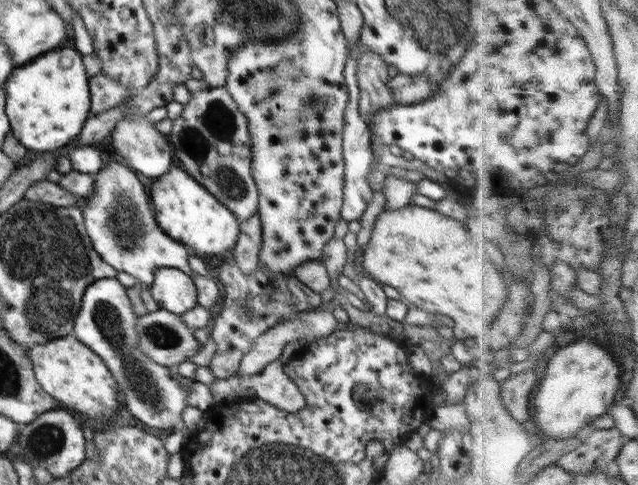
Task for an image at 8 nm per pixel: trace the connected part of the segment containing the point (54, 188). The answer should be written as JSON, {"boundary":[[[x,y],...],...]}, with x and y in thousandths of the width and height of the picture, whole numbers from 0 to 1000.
{"boundary":[[[75,367],[45,381],[38,392],[36,410],[80,419],[91,427],[127,427],[133,416],[132,408],[108,398],[92,377],[80,375]]]}

